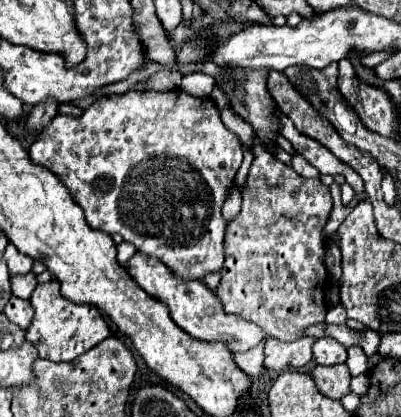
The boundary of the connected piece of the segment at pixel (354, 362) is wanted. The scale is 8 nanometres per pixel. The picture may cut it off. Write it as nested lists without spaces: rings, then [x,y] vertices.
[[[350,346],[348,348],[348,360],[346,360],[352,376],[364,374],[368,372],[368,356],[364,354],[364,350],[360,346]]]

